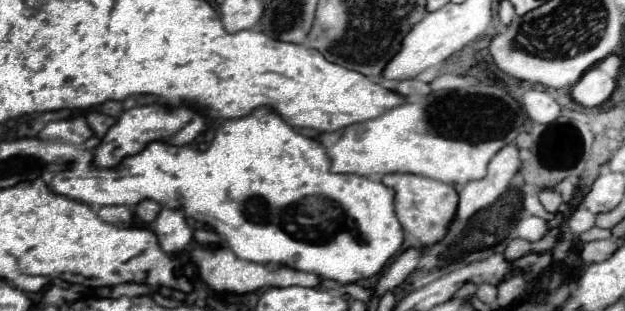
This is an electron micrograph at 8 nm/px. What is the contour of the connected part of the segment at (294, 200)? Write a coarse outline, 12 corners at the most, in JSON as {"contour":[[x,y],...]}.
{"contour":[[269,106],[205,152],[149,142],[59,172],[89,206],[155,200],[241,260],[341,284],[405,238],[395,192],[333,174]]}

